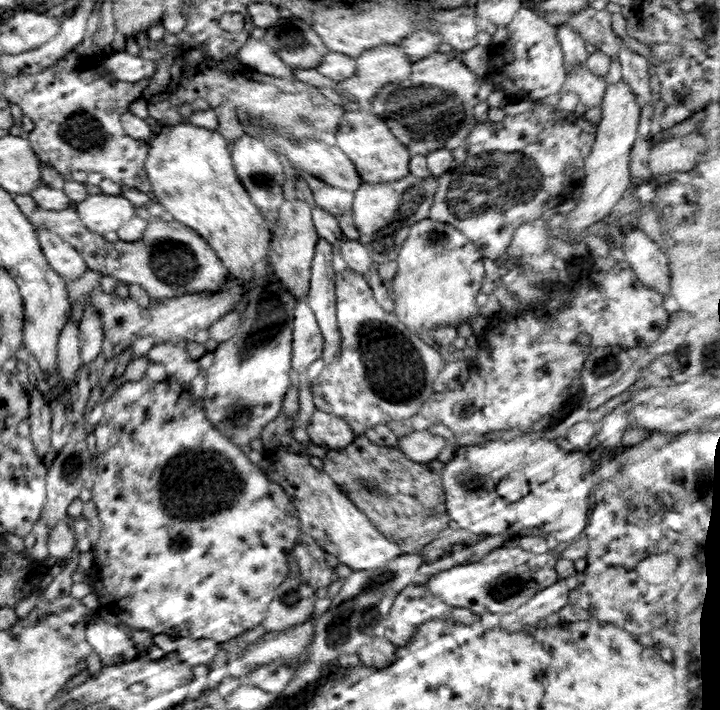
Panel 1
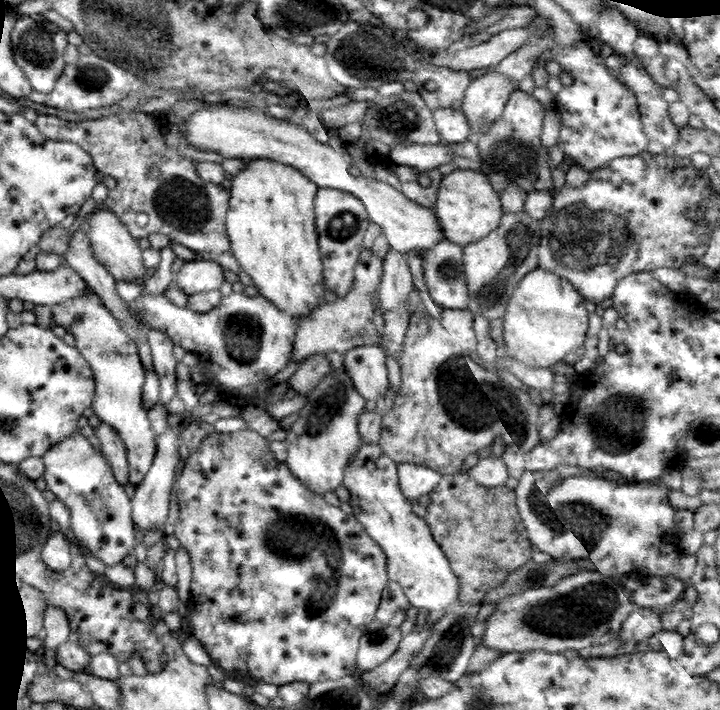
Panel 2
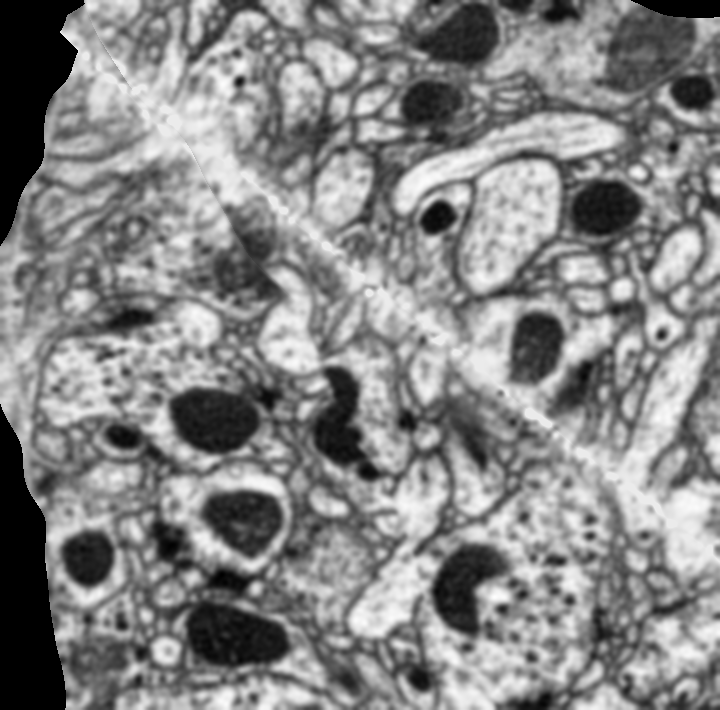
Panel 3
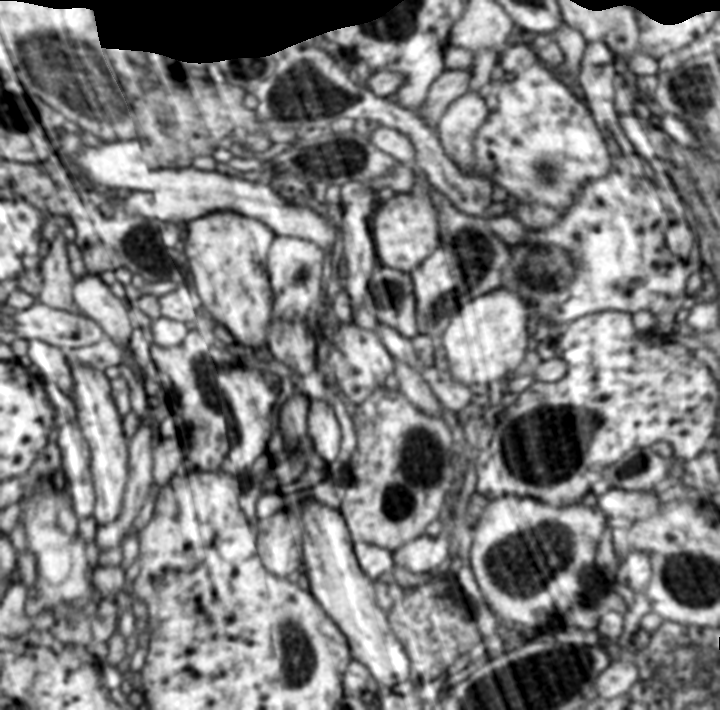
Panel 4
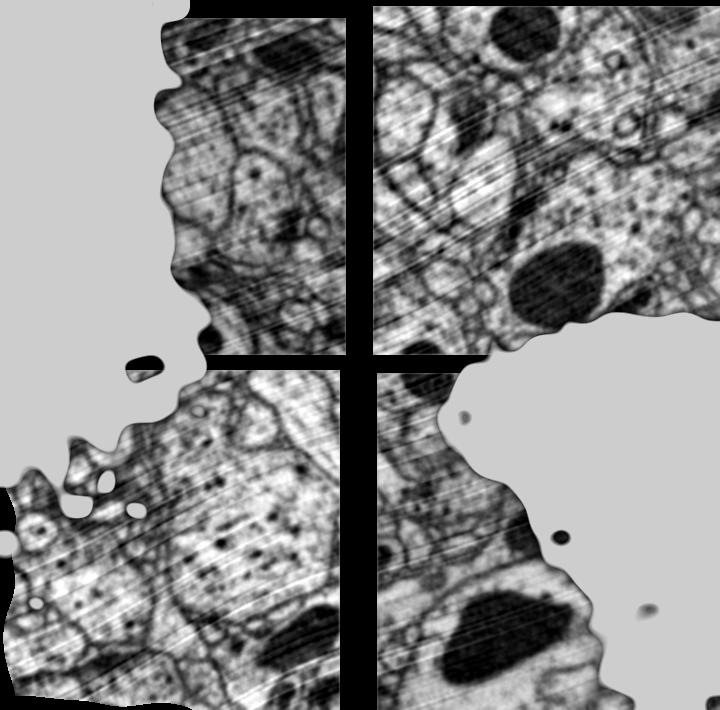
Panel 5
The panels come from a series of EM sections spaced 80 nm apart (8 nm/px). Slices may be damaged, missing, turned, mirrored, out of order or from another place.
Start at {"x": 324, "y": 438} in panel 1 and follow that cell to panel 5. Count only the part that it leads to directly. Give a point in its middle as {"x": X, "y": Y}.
{"x": 387, "y": 425}

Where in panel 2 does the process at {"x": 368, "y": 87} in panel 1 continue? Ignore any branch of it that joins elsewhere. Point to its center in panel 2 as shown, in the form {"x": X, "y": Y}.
{"x": 485, "y": 97}

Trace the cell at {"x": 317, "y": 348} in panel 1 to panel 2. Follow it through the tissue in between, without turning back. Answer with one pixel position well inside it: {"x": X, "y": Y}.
{"x": 367, "y": 368}

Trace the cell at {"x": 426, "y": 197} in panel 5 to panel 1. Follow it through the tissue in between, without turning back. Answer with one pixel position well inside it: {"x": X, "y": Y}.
{"x": 336, "y": 203}

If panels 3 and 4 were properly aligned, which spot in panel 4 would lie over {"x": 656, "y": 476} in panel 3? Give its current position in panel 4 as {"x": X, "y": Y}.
{"x": 87, "y": 474}

